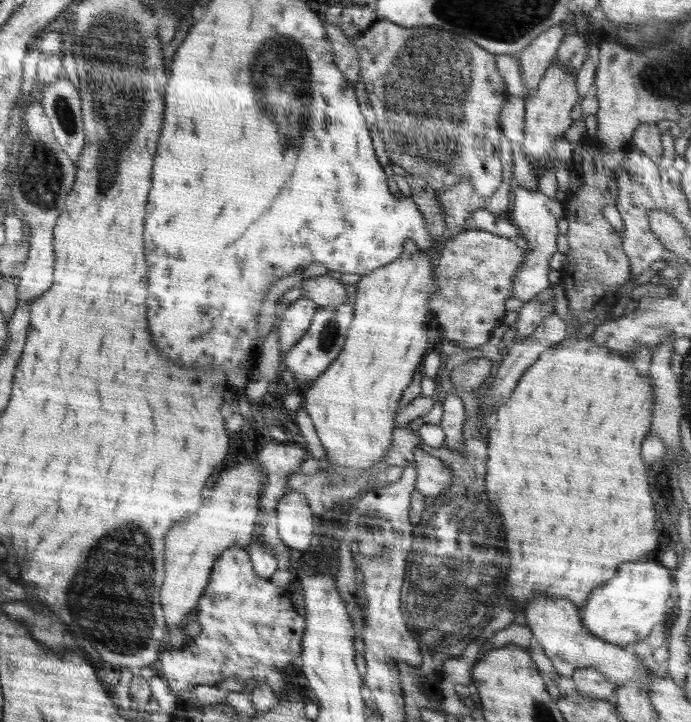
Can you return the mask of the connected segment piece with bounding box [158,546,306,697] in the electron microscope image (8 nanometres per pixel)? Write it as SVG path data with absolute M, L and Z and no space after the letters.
M231 546L216 559L210 582L196 605L196 612L191 620L200 624L200 634L188 638L180 650L163 649L158 658L162 666L161 675L158 676L166 678L173 693L179 694L181 690L190 690L198 685L216 686L226 678L244 682L254 678L258 680L258 684L268 684L278 697L291 686L290 678L278 670L276 664L288 664L302 652L301 638L306 620L296 613L286 588L275 586L269 579L256 575L250 555L244 547Z

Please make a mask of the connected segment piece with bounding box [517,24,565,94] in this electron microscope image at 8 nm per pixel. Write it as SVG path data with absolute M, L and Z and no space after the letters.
M562 25L551 26L517 54L528 94L537 89L548 67L556 63L557 50L565 37Z

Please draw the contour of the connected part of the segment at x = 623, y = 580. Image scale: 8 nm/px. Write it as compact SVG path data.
M626 562L618 570L616 578L590 594L590 602L580 609L582 625L590 634L620 647L633 647L635 643L647 640L654 626L666 622L666 612L674 597L673 575L674 571L658 562Z

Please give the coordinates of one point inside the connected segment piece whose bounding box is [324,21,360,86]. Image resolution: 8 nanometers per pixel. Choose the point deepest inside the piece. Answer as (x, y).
(345, 55)

